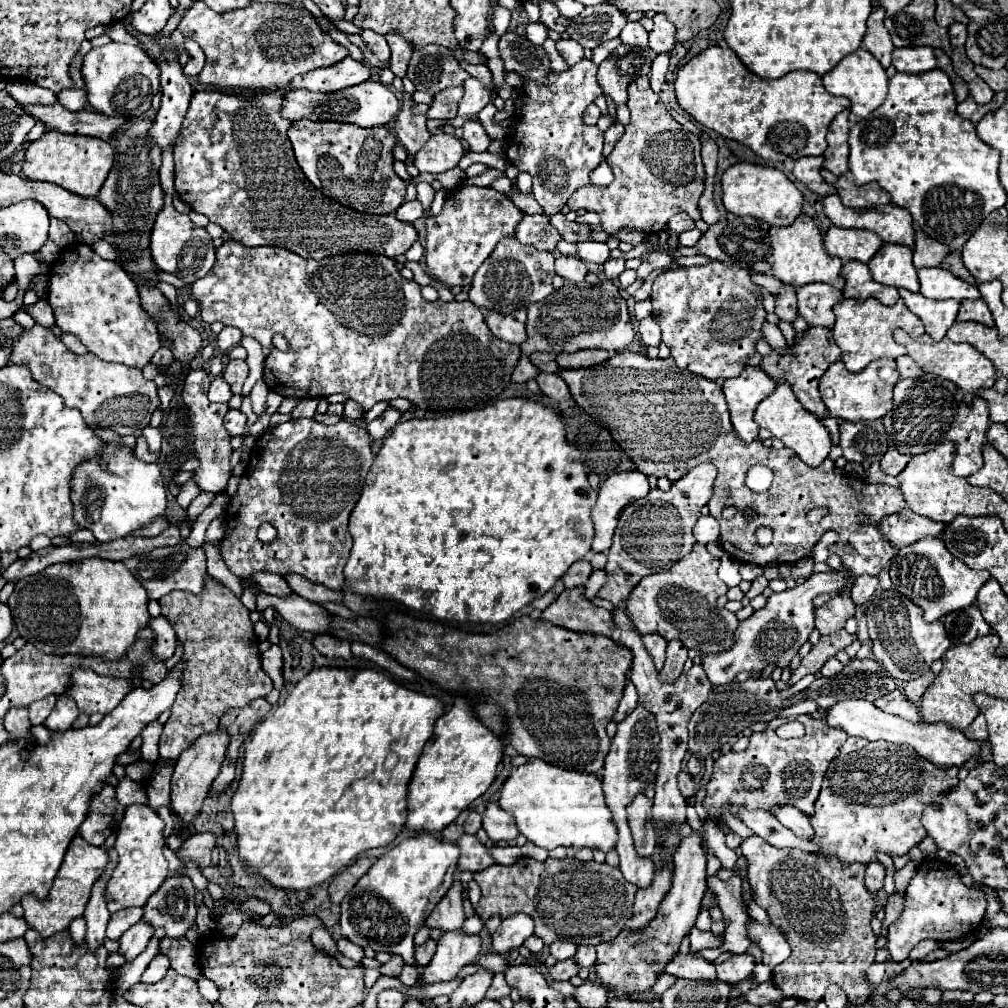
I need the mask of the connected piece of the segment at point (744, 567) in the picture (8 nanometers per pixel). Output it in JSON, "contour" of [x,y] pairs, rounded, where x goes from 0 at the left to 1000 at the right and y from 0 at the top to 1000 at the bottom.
{"contour":[[[735,559],[734,570],[737,575],[746,577],[752,571],[757,570],[757,563],[744,559]]]}

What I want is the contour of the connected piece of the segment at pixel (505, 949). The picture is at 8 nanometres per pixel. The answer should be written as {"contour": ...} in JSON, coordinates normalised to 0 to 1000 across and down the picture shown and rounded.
{"contour":[[[512,906],[502,910],[496,920],[492,922],[492,926],[488,928],[488,938],[490,943],[500,947],[506,945],[512,939],[518,939],[518,936],[530,926],[530,914],[528,910],[520,908],[520,906]]]}

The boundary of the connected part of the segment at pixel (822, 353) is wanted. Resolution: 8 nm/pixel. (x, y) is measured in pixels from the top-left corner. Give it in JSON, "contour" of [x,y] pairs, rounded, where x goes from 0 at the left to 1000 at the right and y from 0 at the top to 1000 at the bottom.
{"contour":[[[804,324],[800,328],[800,332],[790,334],[788,340],[788,348],[782,346],[778,352],[770,352],[770,348],[766,348],[764,352],[760,352],[756,356],[756,366],[760,370],[764,370],[770,378],[774,378],[776,374],[786,382],[788,392],[792,394],[792,398],[798,402],[798,406],[802,406],[804,410],[808,410],[810,414],[819,414],[821,412],[821,404],[817,402],[813,390],[812,390],[812,378],[817,372],[817,368],[833,356],[833,346],[825,336],[825,326],[817,326],[817,324]]]}

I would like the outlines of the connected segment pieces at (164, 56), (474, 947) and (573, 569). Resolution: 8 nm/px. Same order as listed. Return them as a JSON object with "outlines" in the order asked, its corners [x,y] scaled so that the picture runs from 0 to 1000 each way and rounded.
{"outlines":[[[[127,25],[127,31],[137,37],[141,43],[143,43],[143,51],[155,59],[155,63],[159,64],[159,88],[161,88],[161,104],[159,104],[159,110],[155,112],[153,120],[151,120],[151,126],[149,126],[149,136],[151,140],[159,146],[159,150],[165,150],[165,148],[171,148],[179,136],[179,128],[181,128],[181,120],[183,120],[183,114],[187,110],[187,102],[188,102],[188,96],[190,96],[190,84],[187,80],[187,76],[183,74],[179,63],[177,63],[177,51],[175,47],[165,47],[165,45],[155,45],[149,37],[143,37],[139,33],[135,33],[129,25]]],[[[444,924],[437,930],[435,941],[429,953],[419,961],[423,975],[446,973],[454,967],[458,959],[472,953],[476,947],[476,930],[462,928],[458,924]]],[[[571,557],[569,561],[565,561],[565,564],[558,570],[558,576],[562,580],[562,584],[573,582],[573,580],[581,580],[583,572],[587,568],[587,561],[583,557]]]]}

